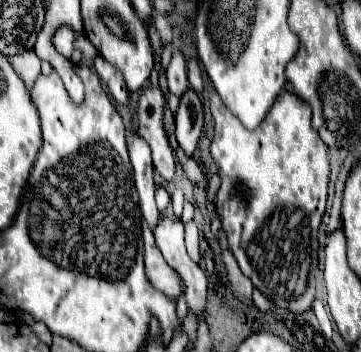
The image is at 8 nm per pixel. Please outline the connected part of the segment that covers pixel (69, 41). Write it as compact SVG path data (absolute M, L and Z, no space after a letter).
M60 28L54 34L54 46L56 46L56 50L60 54L64 54L64 58L70 58L70 62L72 62L72 54L76 50L74 48L74 40L76 40L76 36L74 36L74 32L70 28Z

